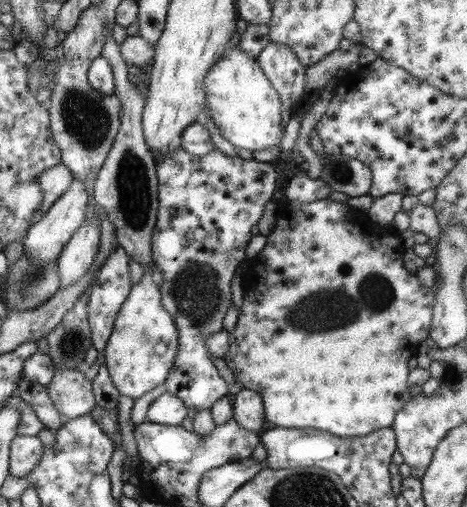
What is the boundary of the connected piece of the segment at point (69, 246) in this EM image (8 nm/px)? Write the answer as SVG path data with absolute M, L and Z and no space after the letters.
M96 213L94 219L84 221L62 248L56 259L58 289L72 285L90 269L94 255L98 252L100 220Z

